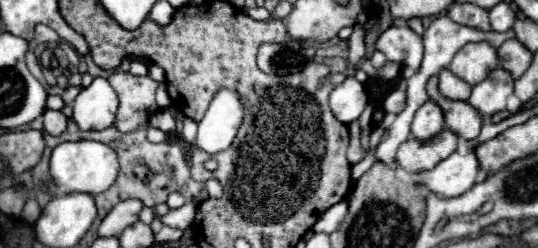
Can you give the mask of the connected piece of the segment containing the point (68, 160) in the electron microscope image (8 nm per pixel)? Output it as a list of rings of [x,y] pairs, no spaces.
[[[78,140],[78,142],[62,142],[58,144],[50,154],[50,176],[56,188],[62,194],[70,192],[86,192],[86,194],[98,194],[108,190],[116,176],[118,176],[118,158],[116,152],[94,140]]]

